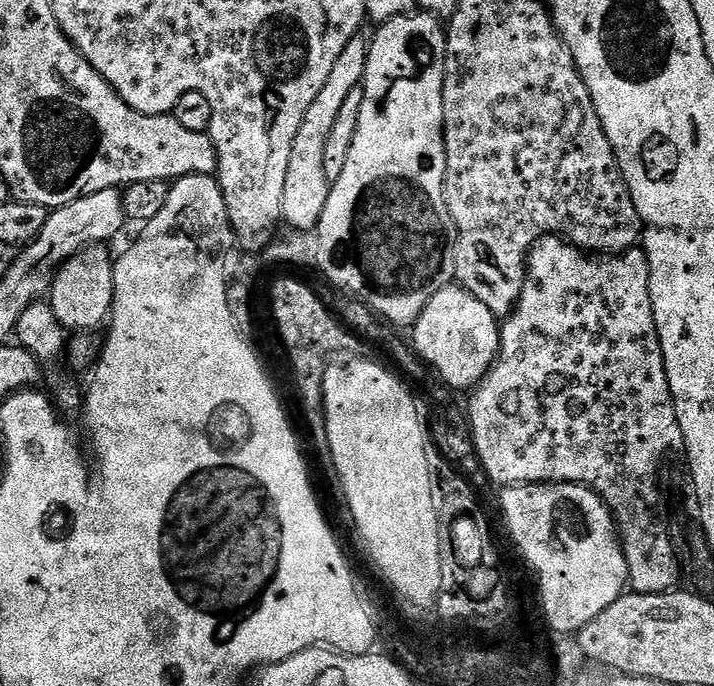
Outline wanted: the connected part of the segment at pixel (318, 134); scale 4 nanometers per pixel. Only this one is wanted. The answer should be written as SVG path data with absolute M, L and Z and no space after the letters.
M358 34L346 47L342 54L338 54L338 62L334 62L334 70L330 70L330 78L326 78L326 86L318 90L318 98L310 102L310 110L306 110L306 118L302 118L302 126L298 126L298 134L290 150L290 162L286 166L286 182L282 190L282 206L280 215L283 223L288 223L289 229L297 232L311 233L316 223L322 218L322 210L326 210L326 198L330 182L326 178L324 155L326 154L326 141L330 138L330 130L350 90L354 90L364 79L366 62L368 61L367 39Z

